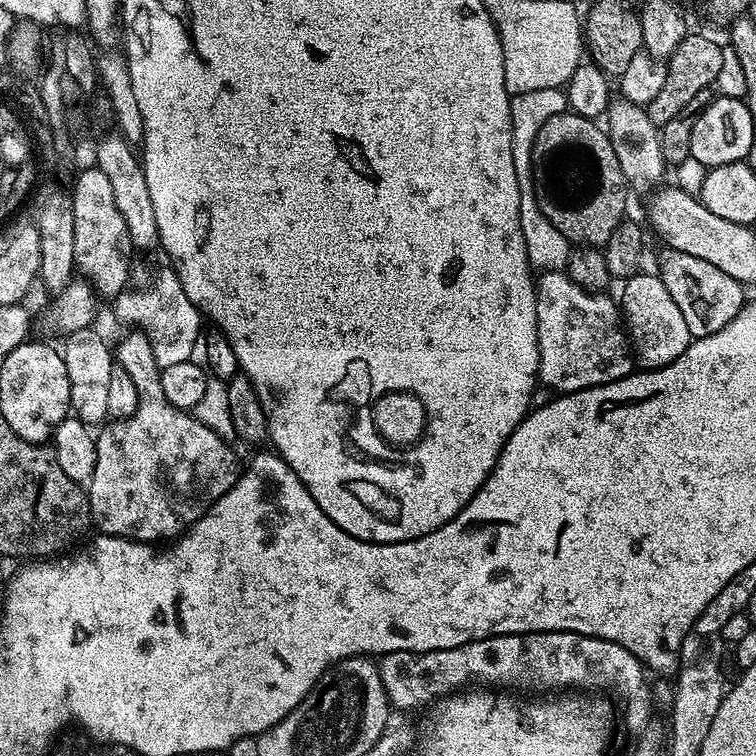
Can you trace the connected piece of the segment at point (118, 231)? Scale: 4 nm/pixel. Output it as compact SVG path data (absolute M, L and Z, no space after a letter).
M89 166L77 178L76 185L71 185L70 191L74 198L75 271L87 281L97 297L115 298L129 287L134 249L126 222L122 222L122 214L118 206L114 206L110 182L100 168Z

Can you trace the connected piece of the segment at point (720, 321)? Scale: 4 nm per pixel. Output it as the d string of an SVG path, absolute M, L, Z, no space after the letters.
M668 248L660 260L658 275L661 282L670 290L670 298L678 302L678 310L682 310L682 318L686 318L686 326L694 338L709 336L726 322L733 320L746 303L745 285L739 284L730 274L718 270L718 266L710 266L710 262L702 262L702 258L694 258L691 254L682 254L682 250Z

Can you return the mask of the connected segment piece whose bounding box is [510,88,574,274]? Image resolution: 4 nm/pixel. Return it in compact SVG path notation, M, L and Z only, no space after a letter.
M559 88L531 90L526 93L511 97L510 118L512 119L512 153L514 154L514 170L518 174L518 186L520 187L520 225L526 238L528 250L528 263L537 273L564 272L568 267L568 260L574 251L573 245L568 239L542 214L538 206L538 198L534 190L534 178L532 177L532 151L534 142L538 138L538 130L554 118L554 114L565 111L568 108L568 97Z

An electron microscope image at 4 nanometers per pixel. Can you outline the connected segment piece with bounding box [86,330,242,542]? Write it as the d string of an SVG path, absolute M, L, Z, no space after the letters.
M132 330L120 340L120 345L115 345L114 360L119 367L124 368L130 378L134 381L134 387L138 390L138 410L134 410L134 414L130 414L125 420L112 420L105 423L99 429L96 436L96 449L98 450L98 462L94 468L94 478L86 486L88 494L88 505L92 511L92 522L103 535L106 536L125 536L128 540L142 540L145 542L164 542L160 540L168 540L172 542L181 534L188 531L197 520L204 517L208 507L218 498L222 498L222 494L226 494L226 490L230 490L236 485L236 477L242 471L242 464L236 461L236 452L232 449L233 445L229 441L224 440L218 434L214 434L214 430L210 430L202 421L196 419L191 411L183 408L175 408L170 402L170 398L166 398L165 392L162 390L162 378L160 377L160 366L155 361L154 352L150 342L140 331Z

